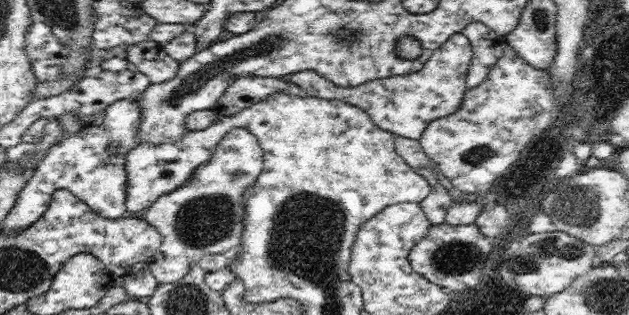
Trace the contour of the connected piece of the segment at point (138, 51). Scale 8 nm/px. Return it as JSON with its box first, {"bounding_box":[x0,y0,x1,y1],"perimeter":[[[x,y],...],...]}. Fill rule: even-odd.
{"bounding_box":[125,38,180,84],"perimeter":[[[150,38],[126,45],[125,59],[133,69],[144,74],[151,84],[174,79],[180,64],[165,51],[164,44]]]}

